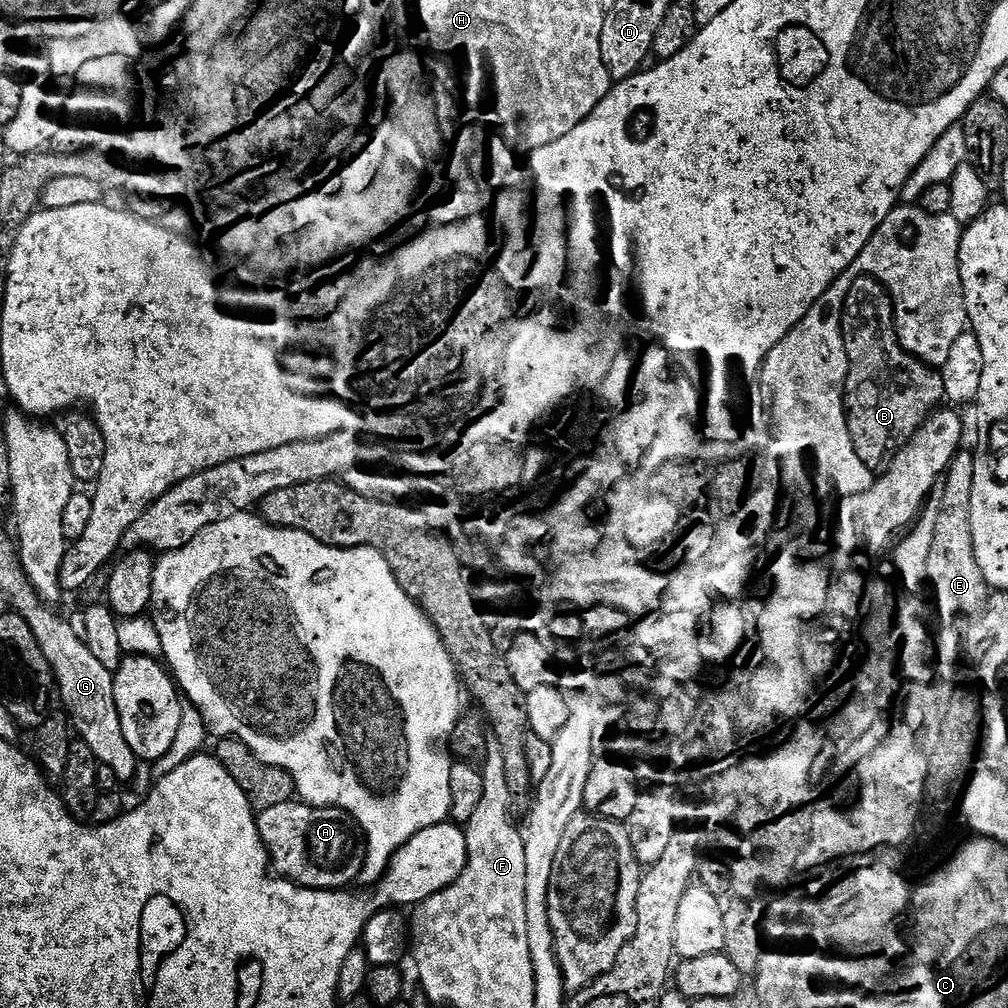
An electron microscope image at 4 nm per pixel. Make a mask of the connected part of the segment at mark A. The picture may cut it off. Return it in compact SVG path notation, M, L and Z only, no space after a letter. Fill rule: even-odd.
M291 799L282 802L282 806L270 806L270 810L259 812L256 825L268 848L268 859L277 877L291 880L302 888L325 890L344 890L347 884L355 885L359 881L366 848L362 843L362 833L349 812L340 808L314 808L311 804Z

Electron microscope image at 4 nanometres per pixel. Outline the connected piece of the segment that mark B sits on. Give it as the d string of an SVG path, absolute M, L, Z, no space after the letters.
M860 276L852 282L848 302L844 305L844 345L848 355L848 381L844 390L850 438L858 458L862 458L874 474L883 474L892 467L896 455L912 441L912 435L925 420L945 403L944 377L904 349L904 343L896 333L896 306L892 294L872 276Z

